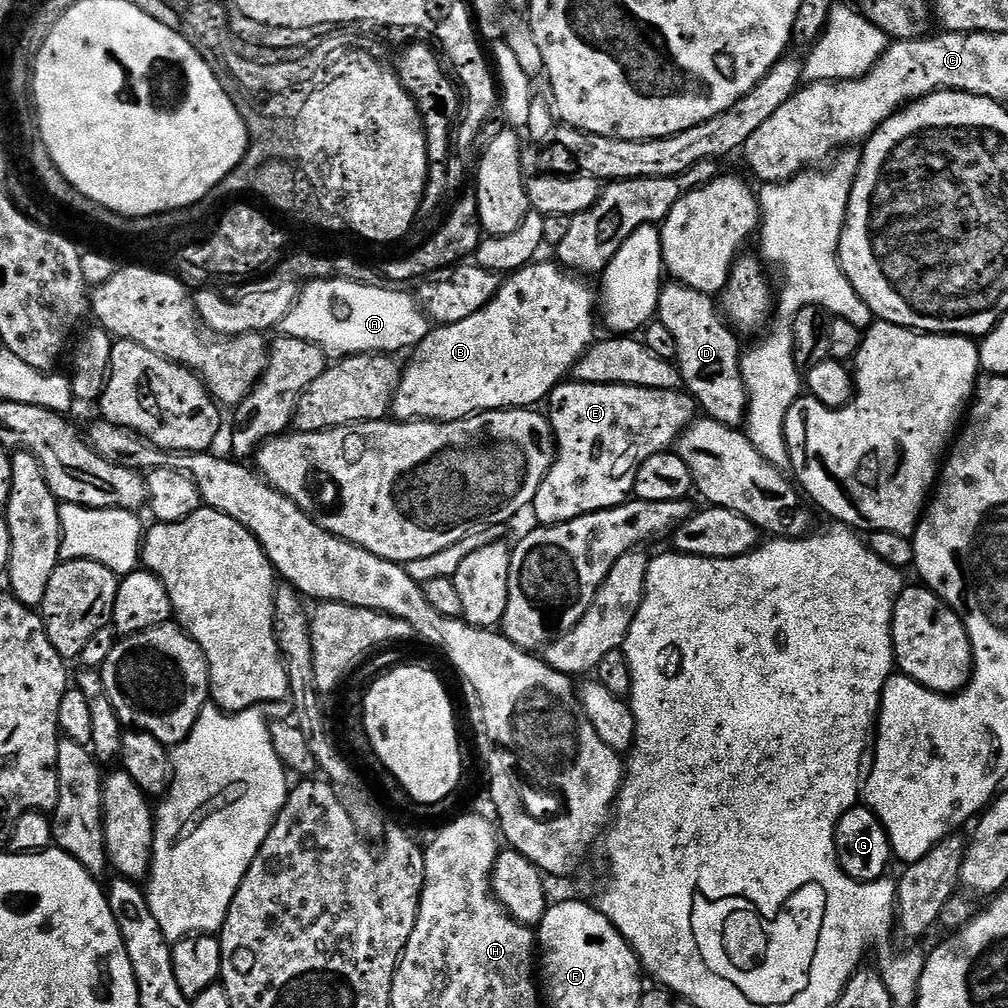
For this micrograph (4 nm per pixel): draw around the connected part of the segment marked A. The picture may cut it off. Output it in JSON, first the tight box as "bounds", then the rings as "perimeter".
{"bounds":[282,279,429,358],"perimeter":[[[341,279],[307,281],[282,325],[283,335],[317,344],[336,358],[360,356],[364,352],[397,354],[403,348],[412,350],[426,339],[429,331],[428,315],[415,295]]]}

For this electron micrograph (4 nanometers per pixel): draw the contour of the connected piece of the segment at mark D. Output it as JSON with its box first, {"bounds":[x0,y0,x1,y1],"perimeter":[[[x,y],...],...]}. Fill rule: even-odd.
{"bounds":[656,282,748,428],"perimeter":[[[668,282],[661,287],[656,311],[658,319],[674,337],[676,343],[674,363],[680,369],[680,379],[688,395],[696,401],[707,419],[717,420],[731,428],[740,428],[748,419],[748,391],[744,385],[744,375],[740,365],[742,347],[740,348],[739,342],[741,341],[722,315],[717,301],[707,292],[699,292],[679,282]]]}

